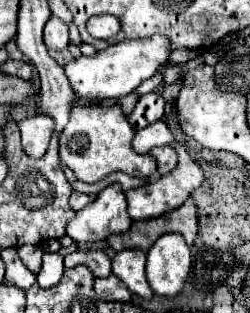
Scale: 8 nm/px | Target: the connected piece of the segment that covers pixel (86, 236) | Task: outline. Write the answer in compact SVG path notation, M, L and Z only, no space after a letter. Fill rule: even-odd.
M113 183L97 195L95 203L75 213L67 223L67 235L75 243L97 243L109 235L127 233L131 223L125 193L119 183Z

